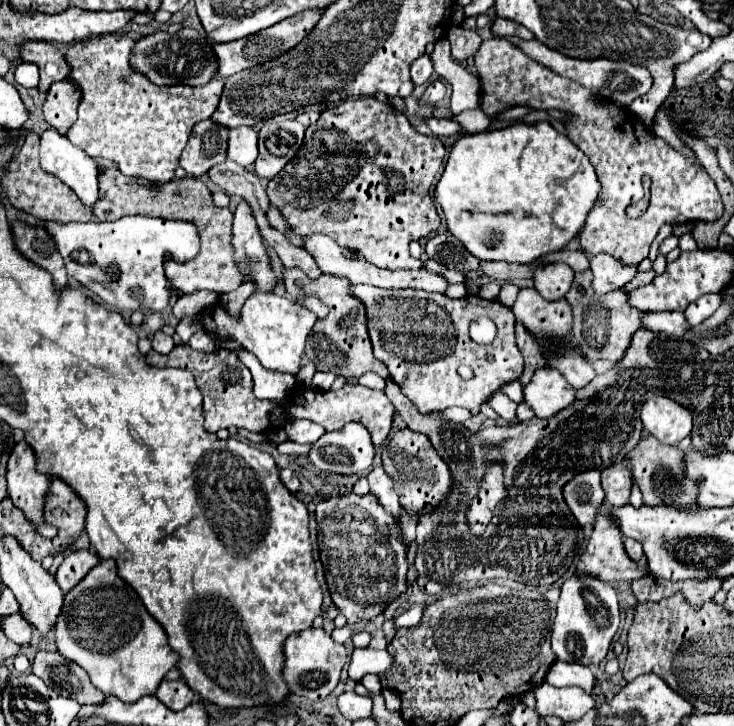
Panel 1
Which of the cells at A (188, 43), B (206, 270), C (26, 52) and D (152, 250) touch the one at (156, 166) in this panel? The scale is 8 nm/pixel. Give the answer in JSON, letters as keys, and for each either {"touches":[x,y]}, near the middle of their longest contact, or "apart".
{"A":{"touches":[162,85]},"B":{"touches":[143,178]},"C":{"touches":[68,68]},"D":"apart"}

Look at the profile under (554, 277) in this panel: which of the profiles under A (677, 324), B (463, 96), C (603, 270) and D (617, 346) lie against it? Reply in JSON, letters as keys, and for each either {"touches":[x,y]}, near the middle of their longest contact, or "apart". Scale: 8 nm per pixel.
{"A":"apart","B":"apart","C":"apart","D":{"touches":[570,285]}}

